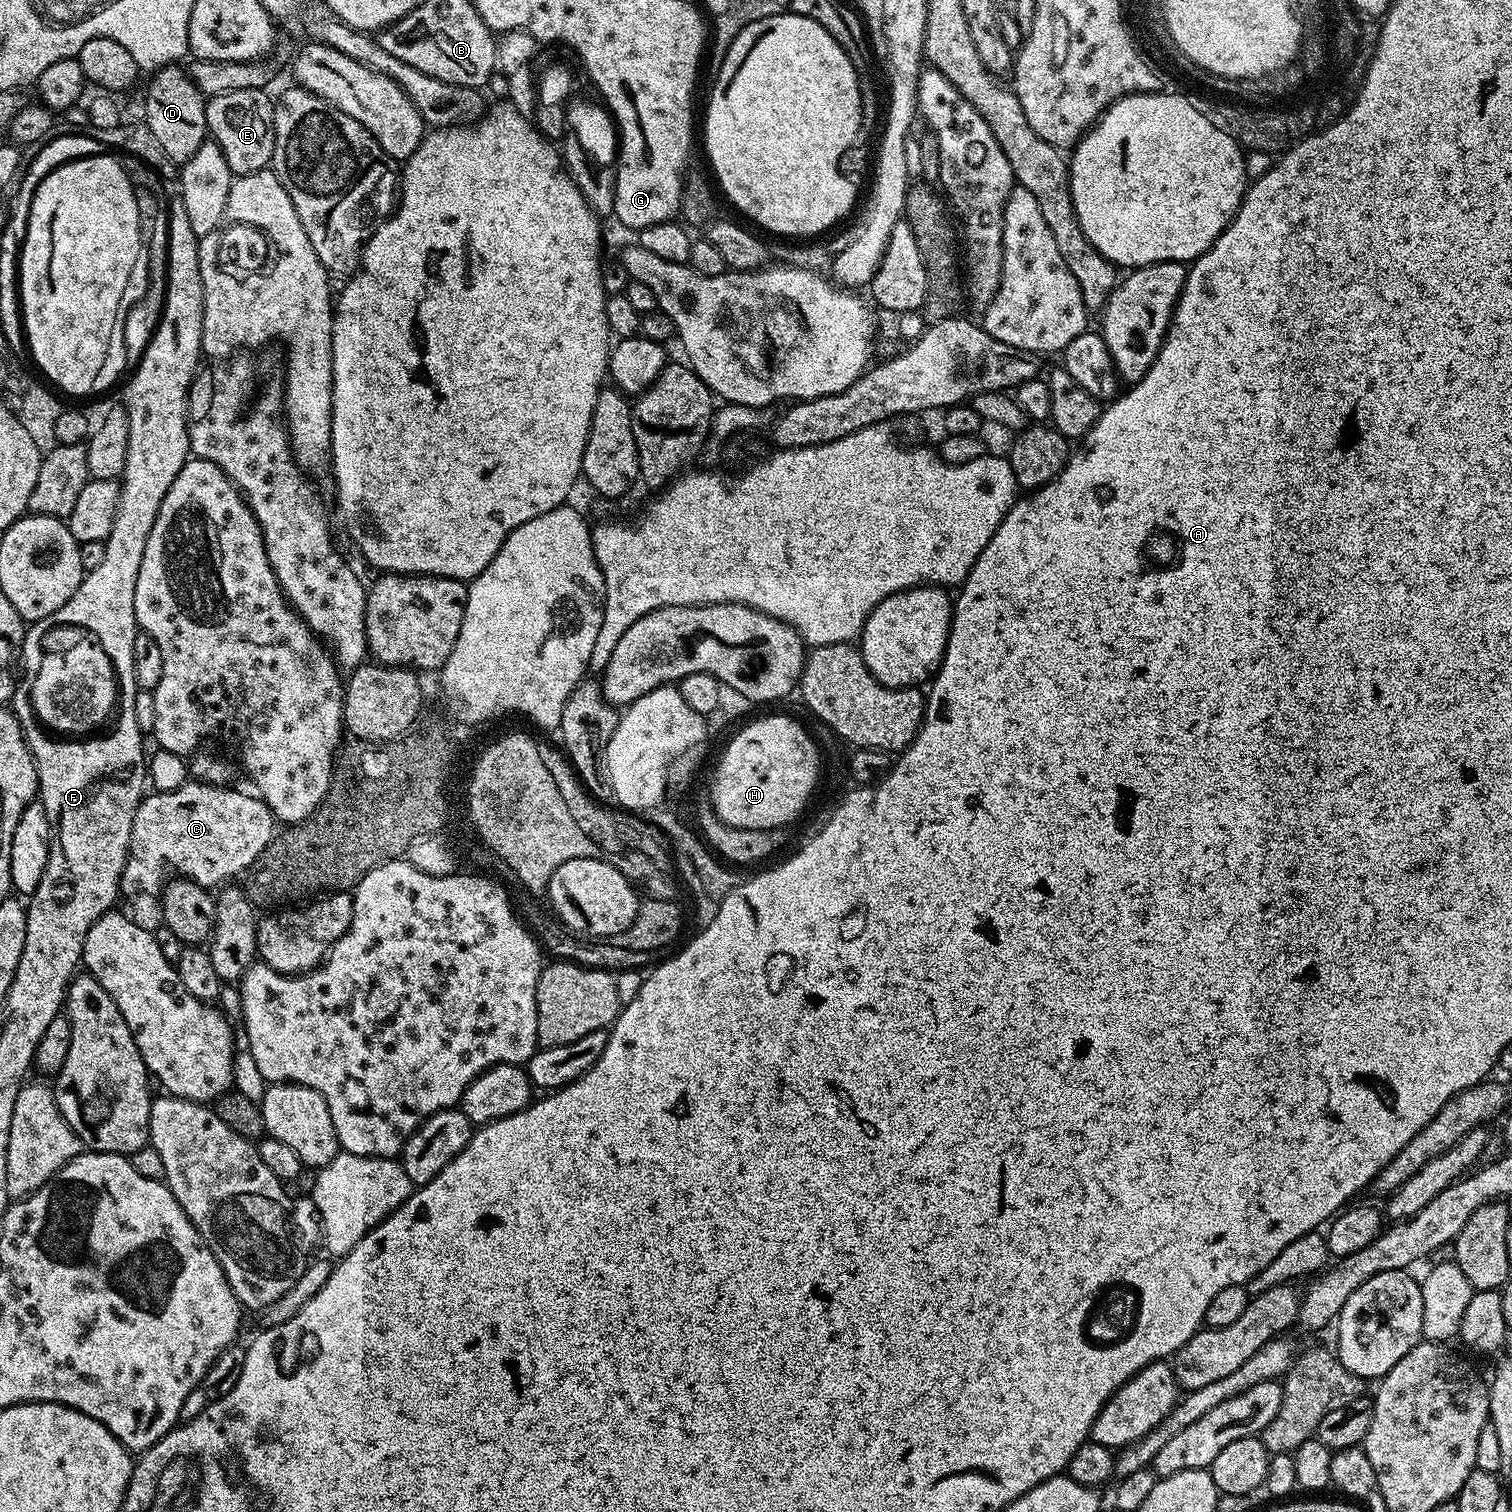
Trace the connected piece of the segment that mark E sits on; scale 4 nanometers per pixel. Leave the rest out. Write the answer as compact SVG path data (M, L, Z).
M263 88L230 90L205 103L208 132L226 156L226 166L230 166L233 177L263 172L272 163L276 110L273 97L268 97L268 94Z

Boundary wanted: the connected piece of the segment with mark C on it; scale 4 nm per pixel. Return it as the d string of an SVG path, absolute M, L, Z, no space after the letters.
M189 782L178 790L145 795L134 814L121 889L133 894L159 893L168 868L173 868L173 873L212 890L246 862L255 862L272 840L274 817L259 795L232 787Z

